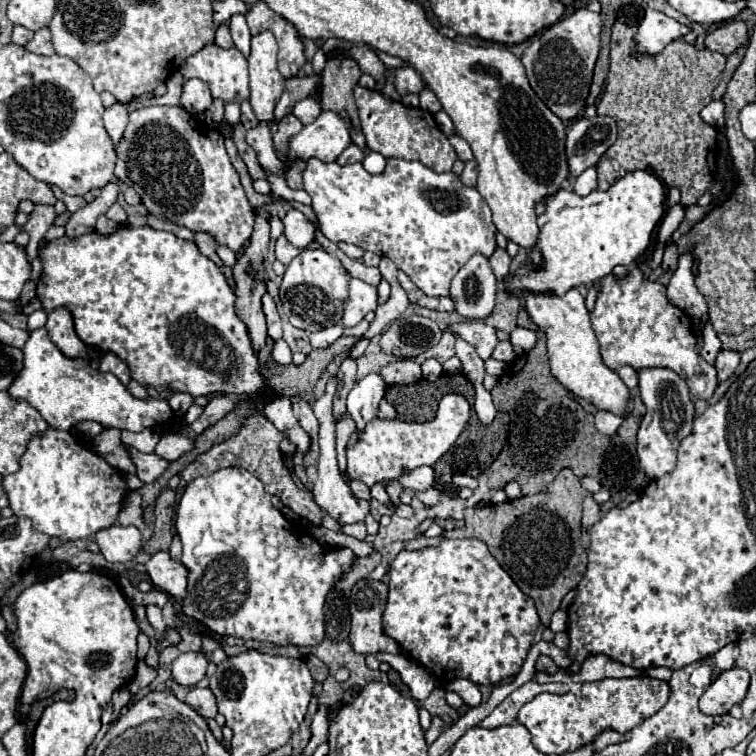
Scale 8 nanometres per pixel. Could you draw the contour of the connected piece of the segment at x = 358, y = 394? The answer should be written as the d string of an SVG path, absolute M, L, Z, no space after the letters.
M369 374L355 384L347 398L347 412L357 422L357 432L361 434L365 426L377 416L379 402L385 396L387 384L379 374Z

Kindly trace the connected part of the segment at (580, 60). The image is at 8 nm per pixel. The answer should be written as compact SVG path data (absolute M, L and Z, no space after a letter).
M581 8L569 18L563 18L537 34L521 56L531 88L561 120L571 120L583 110L583 102L589 94L589 84L593 78L593 66L601 48L601 26L603 20L599 12Z

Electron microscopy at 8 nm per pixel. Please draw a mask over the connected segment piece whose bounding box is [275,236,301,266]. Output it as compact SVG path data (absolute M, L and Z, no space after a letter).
M279 236L277 238L277 244L275 244L275 254L277 254L277 260L279 262L283 262L285 266L299 254L301 250L299 248L295 248L295 246L291 246L289 244L289 240L285 238L285 236Z

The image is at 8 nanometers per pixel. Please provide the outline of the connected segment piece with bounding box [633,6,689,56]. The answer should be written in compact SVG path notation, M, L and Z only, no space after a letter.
M645 6L645 16L637 26L637 34L635 34L635 52L645 56L645 54L659 54L663 52L663 48L681 38L683 34L687 34L689 28L679 24L677 20L651 10L649 6Z

